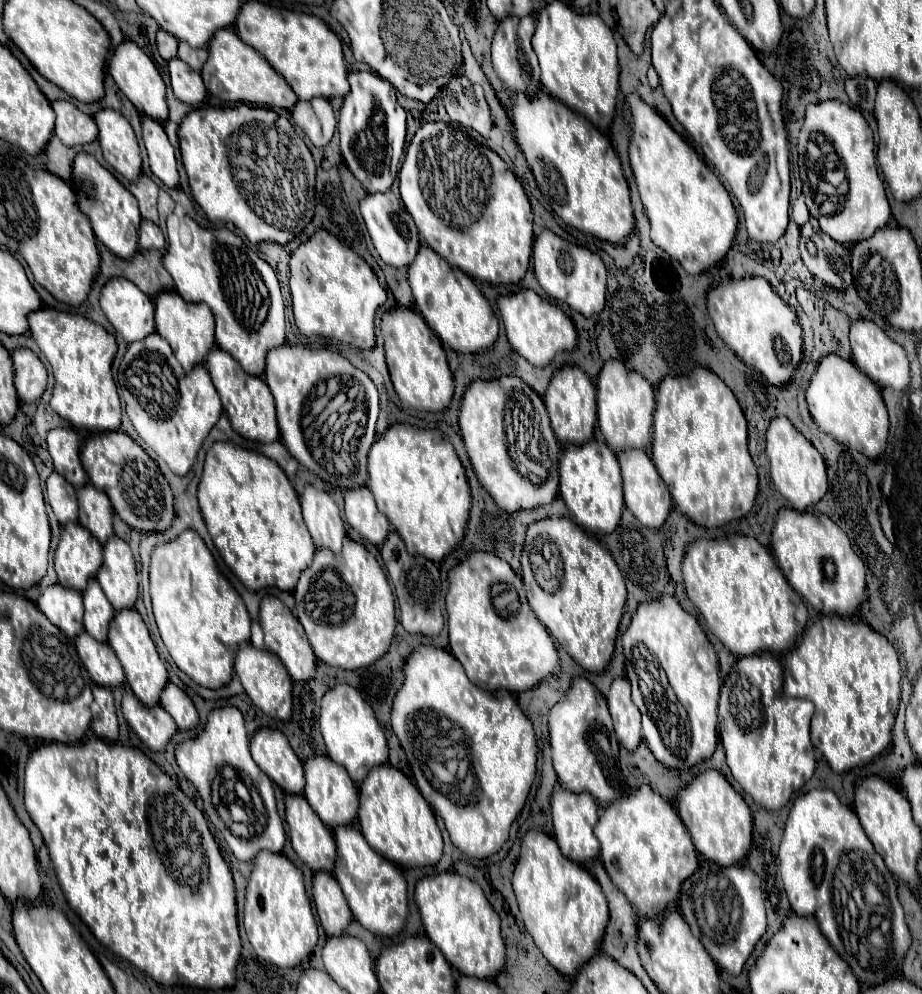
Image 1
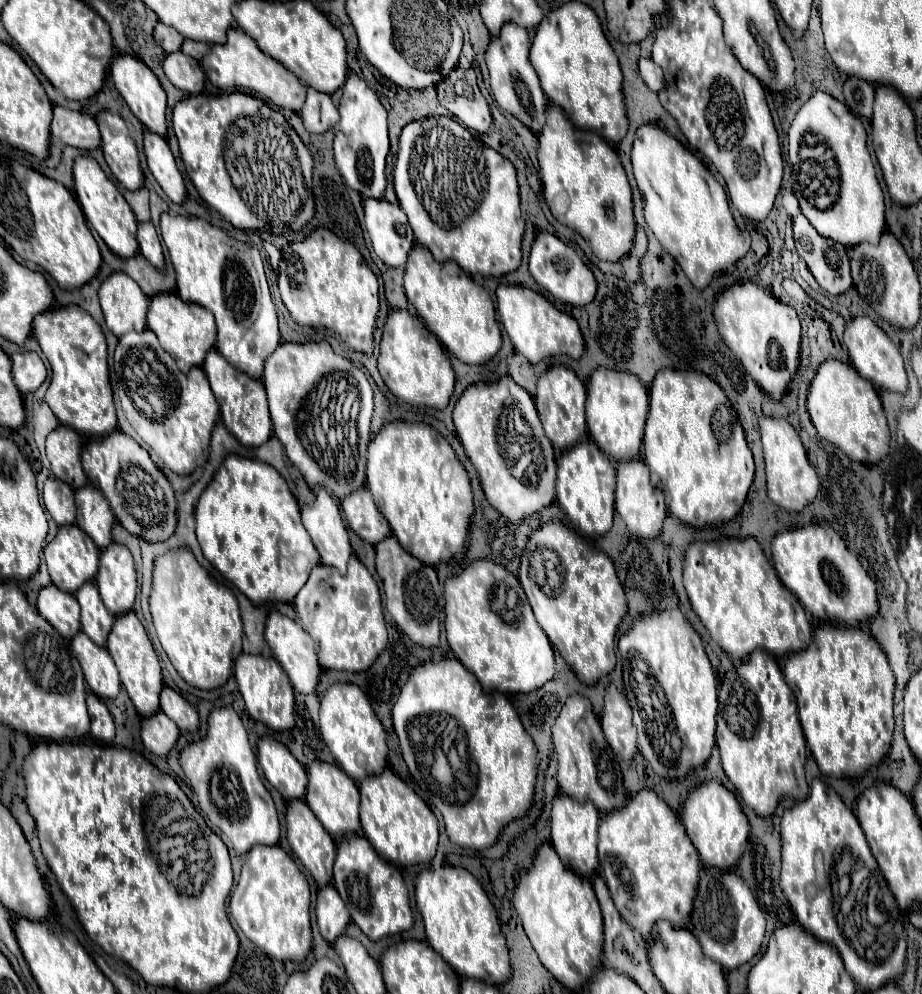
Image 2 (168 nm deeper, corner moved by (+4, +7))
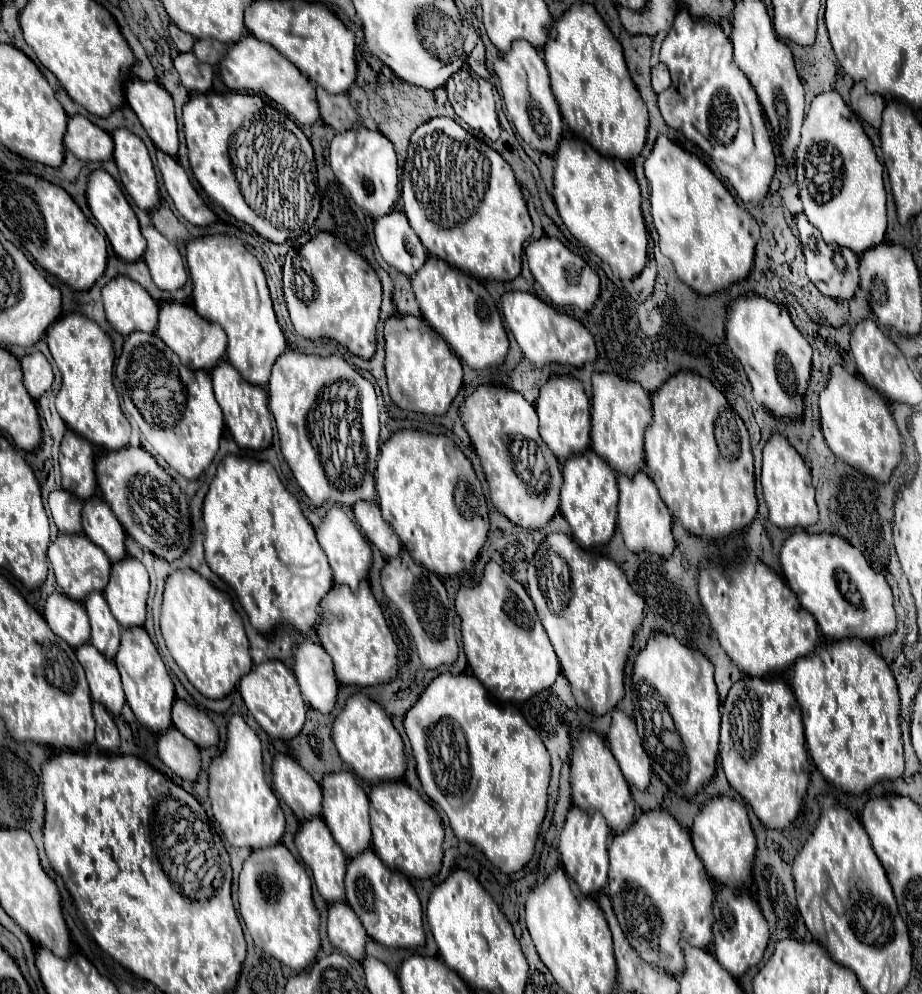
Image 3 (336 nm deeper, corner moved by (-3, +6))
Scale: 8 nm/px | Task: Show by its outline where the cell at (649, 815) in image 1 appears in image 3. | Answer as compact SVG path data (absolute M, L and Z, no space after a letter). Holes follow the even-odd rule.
M646 811L626 833L614 837L606 893L638 955L668 975L676 977L684 971L680 939L700 949L706 949L712 941L712 881L694 853L688 831L668 811Z

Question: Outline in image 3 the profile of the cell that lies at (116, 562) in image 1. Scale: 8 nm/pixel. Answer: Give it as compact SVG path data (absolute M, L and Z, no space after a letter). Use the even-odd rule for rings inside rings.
M126 557L126 561L120 561L118 565L112 565L110 583L104 589L106 601L110 605L112 615L122 627L142 627L146 619L146 597L148 597L148 573L146 567L140 561L134 561L132 557Z

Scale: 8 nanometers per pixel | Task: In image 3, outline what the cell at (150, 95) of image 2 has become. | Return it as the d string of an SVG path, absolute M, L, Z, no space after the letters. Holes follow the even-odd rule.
M130 81L126 87L126 101L154 145L170 157L176 157L178 129L174 103L164 87L156 81Z

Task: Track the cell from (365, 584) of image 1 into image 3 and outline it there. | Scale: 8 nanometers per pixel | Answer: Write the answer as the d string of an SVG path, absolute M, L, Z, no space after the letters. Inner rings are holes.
M362 581L358 593L350 593L344 585L334 585L322 601L318 625L318 641L334 661L336 677L342 685L384 685L394 681L398 673L398 647L376 603L368 581Z

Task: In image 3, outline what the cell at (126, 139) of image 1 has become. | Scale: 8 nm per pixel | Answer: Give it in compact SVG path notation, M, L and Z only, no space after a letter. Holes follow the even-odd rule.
M120 127L112 133L114 139L114 161L120 171L120 179L134 203L144 211L154 211L160 203L160 191L156 173L148 155L146 145L140 137Z

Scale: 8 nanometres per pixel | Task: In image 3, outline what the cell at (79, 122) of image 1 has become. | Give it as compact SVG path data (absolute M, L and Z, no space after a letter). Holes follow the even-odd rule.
M82 115L68 119L64 145L82 161L108 161L114 153L114 141L110 133Z

